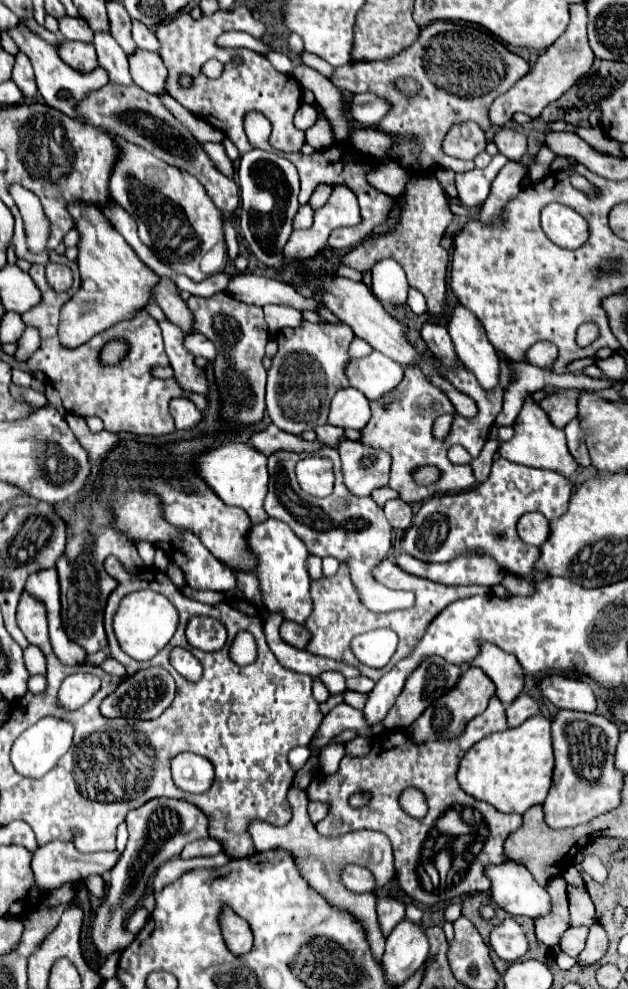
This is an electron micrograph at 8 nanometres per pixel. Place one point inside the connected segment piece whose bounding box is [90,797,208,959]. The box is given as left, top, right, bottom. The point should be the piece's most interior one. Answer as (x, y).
(159, 829)

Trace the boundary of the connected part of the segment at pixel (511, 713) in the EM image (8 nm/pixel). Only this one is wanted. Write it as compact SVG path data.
M518 695L516 701L512 705L506 707L506 717L508 717L508 727L518 727L522 725L526 719L538 715L538 703L528 697L528 695Z

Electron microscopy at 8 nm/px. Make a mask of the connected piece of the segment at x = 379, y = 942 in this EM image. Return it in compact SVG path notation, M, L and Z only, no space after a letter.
M291 787L287 794L288 802L291 809L294 809L294 817L288 825L284 827L274 827L270 823L262 823L262 821L254 821L250 825L250 835L254 839L254 847L256 851L268 851L268 849L276 849L276 847L284 847L290 849L292 855L298 859L300 871L304 873L306 881L324 897L328 897L328 901L332 901L332 905L354 913L360 923L364 925L366 933L368 933L368 943L370 949L374 953L374 957L380 961L384 955L384 941L386 937L380 931L380 923L376 921L376 897L374 893L352 893L348 891L342 883L340 883L340 873L344 869L344 865L354 863L354 865L362 865L366 869L372 871L374 879L376 879L376 889L382 889L392 877L394 877L394 855L392 855L392 845L390 839L380 833L380 831L352 831L340 837L324 837L316 831L314 823L308 817L308 795L306 791Z

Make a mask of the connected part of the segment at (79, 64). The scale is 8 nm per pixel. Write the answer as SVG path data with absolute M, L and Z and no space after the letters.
M64 41L58 47L60 59L70 65L72 69L80 71L80 73L90 73L98 67L96 61L96 51L92 49L92 45L84 45L84 43L74 43L74 41Z

